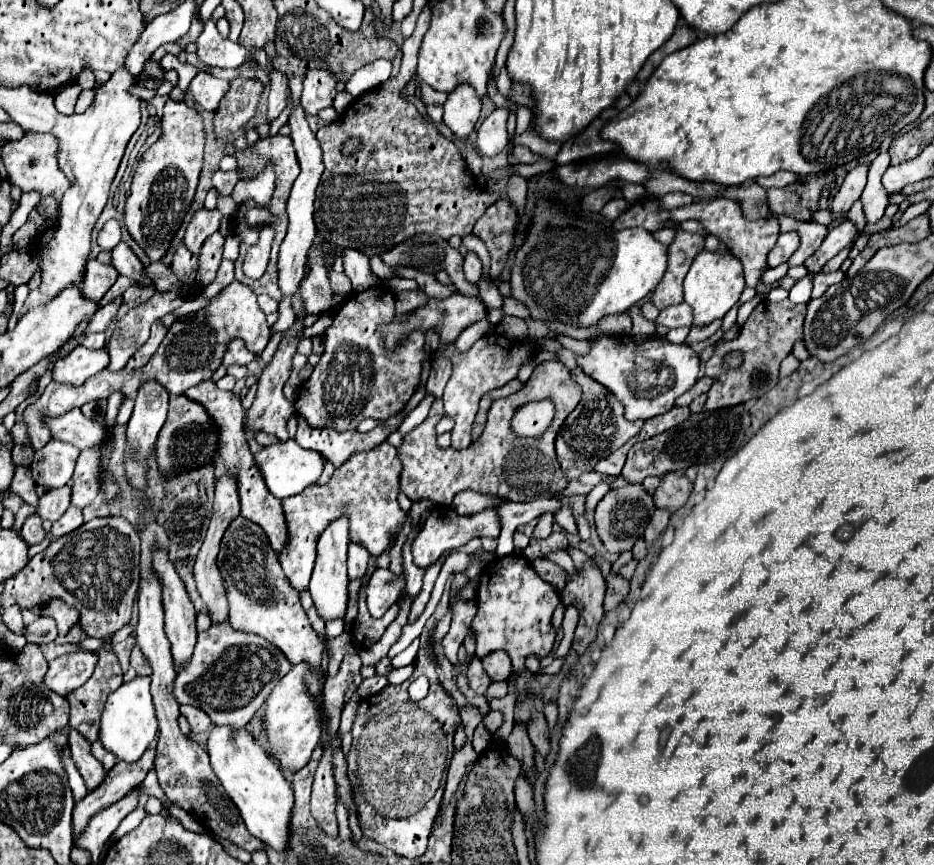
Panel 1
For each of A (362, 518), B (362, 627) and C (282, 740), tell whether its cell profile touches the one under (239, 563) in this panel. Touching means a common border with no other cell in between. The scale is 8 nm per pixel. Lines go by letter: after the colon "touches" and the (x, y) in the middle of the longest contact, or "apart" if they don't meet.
A: touches (285, 574)
B: apart
C: touches (304, 680)

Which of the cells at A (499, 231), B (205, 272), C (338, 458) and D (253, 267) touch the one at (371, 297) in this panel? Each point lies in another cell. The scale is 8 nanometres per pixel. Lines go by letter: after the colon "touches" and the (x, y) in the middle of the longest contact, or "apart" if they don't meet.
A: apart
B: apart
C: touches (325, 426)
D: apart

